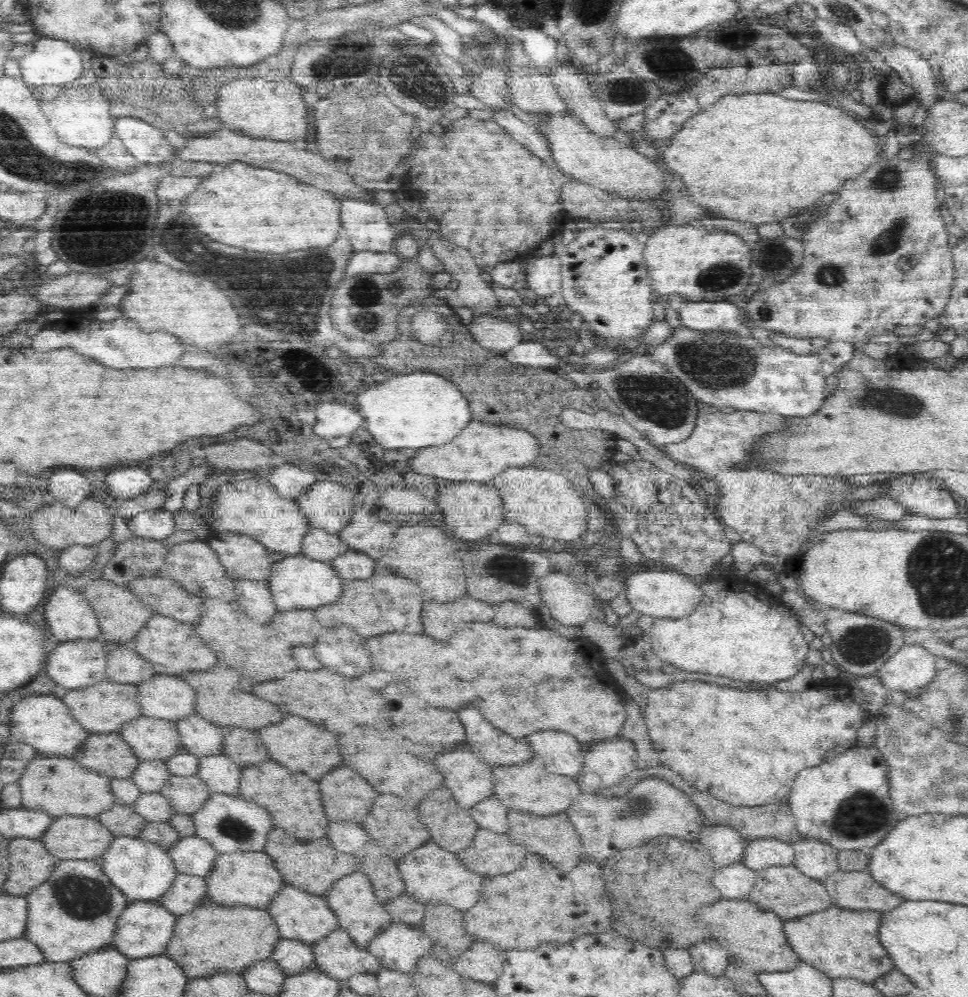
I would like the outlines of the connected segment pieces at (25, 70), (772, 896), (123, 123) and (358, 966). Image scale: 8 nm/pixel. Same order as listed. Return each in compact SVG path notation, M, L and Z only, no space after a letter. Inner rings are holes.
M41 37L34 50L19 59L19 70L27 86L66 84L82 78L81 50L66 40Z
M794 864L788 866L770 866L758 871L759 877L748 896L748 900L756 902L778 914L782 920L790 920L794 916L804 916L808 912L822 912L831 906L829 892L822 880L814 880L802 874Z
M115 118L113 132L122 140L137 164L156 165L165 169L178 163L177 148L168 143L162 130L144 120Z
M334 930L312 946L313 968L336 980L345 980L362 973L376 975L376 972L382 968L381 960L354 945L346 930Z

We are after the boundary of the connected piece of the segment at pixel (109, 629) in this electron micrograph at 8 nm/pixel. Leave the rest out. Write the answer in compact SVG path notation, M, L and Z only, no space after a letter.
M96 578L93 582L86 584L84 594L96 613L101 630L100 639L104 642L128 646L145 622L156 613L143 602L139 595L134 594L126 586L114 584L102 578Z

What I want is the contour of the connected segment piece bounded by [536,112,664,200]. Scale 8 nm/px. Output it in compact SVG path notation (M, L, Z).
M568 112L539 113L545 118L538 130L546 135L556 167L579 180L628 200L657 200L664 191L664 173L654 160L640 154L621 138L596 136L575 115Z

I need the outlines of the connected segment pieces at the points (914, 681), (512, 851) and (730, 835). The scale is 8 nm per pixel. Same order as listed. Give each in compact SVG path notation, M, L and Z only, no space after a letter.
M921 643L904 644L876 675L889 691L908 692L934 680L936 660L937 657L926 651Z
M478 830L472 844L458 852L458 858L476 874L508 874L516 870L526 856L526 850L510 842L504 834L494 834L490 830Z
M712 824L699 841L710 852L718 866L740 862L743 858L744 849L748 844L748 840L735 828Z

